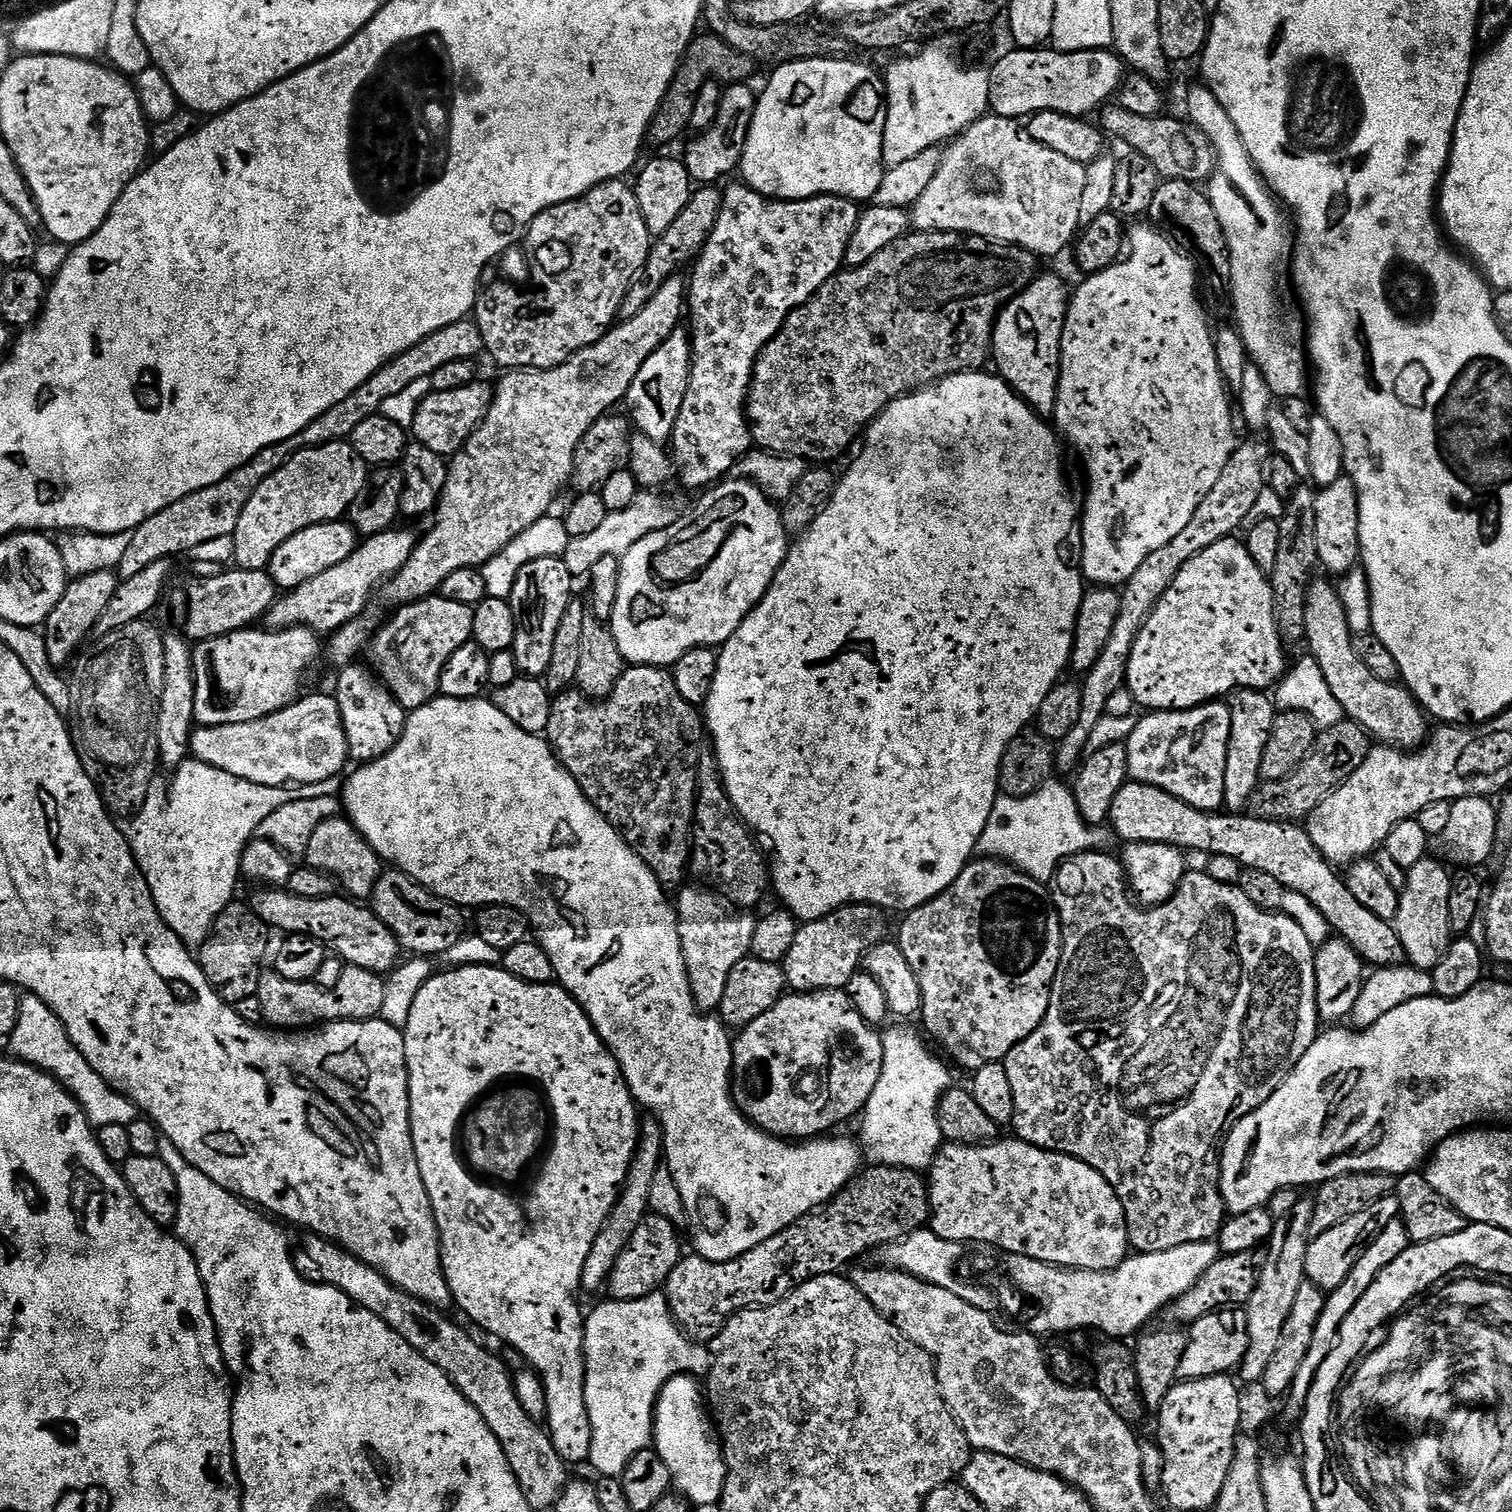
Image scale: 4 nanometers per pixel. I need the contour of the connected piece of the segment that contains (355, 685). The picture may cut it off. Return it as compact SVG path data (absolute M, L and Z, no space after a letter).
M353 662L346 668L339 669L334 695L340 713L342 726L346 730L349 757L357 765L369 764L371 760L382 758L397 744L404 733L406 709L390 694L388 687L371 667Z

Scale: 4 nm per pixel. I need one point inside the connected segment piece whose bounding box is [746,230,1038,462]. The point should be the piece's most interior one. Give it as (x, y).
(925, 308)

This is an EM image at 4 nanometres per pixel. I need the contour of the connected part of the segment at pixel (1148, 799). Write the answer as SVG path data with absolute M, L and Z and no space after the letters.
M1134 779L1114 794L1114 802L1110 805L1108 824L1113 837L1116 836L1124 844L1169 844L1171 848L1181 850L1202 850L1208 857L1225 856L1234 858L1234 862L1240 864L1241 869L1252 869L1270 874L1276 878L1281 886L1294 894L1302 894L1302 898L1310 898L1310 902L1323 914L1329 929L1339 939L1342 939L1357 952L1365 965L1373 969L1398 967L1405 963L1406 957L1402 938L1398 938L1395 927L1389 921L1378 918L1372 910L1366 910L1354 894L1350 894L1347 879L1340 878L1334 873L1333 865L1329 864L1324 856L1310 842L1310 834L1299 823L1281 822L1278 820L1266 820L1255 814L1223 814L1219 811L1204 812L1200 808L1190 806L1182 802L1182 798L1174 798L1166 790L1158 786L1143 784Z

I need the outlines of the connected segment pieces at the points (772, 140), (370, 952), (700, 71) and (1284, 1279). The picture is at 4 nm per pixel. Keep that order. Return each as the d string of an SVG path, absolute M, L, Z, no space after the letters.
M821 58L819 60L789 60L781 63L780 68L768 80L764 93L759 93L754 110L754 118L750 122L750 130L746 138L744 153L738 169L743 183L753 188L758 194L767 196L770 200L809 200L815 196L842 196L845 200L857 202L871 201L878 194L878 186L882 186L882 178L886 171L884 163L884 131L888 117L888 97L886 95L886 80L868 64L859 64L849 58Z
M260 890L250 900L252 911L258 913L269 929L290 936L309 936L324 944L329 953L335 954L345 965L381 974L391 973L402 960L398 938L378 918L371 907L345 898L340 894L322 897L304 897L287 890Z
M711 34L693 36L684 59L680 61L676 76L672 79L672 85L668 87L666 98L658 106L650 122L647 139L651 143L653 140L656 144L668 144L671 140L678 139L684 131L689 131L695 99L698 98L699 91L707 80L715 78L720 82L748 82L753 79L752 67L754 61L751 57L743 56L741 52L722 42L722 38Z
M1302 1198L1290 1214L1279 1217L1269 1238L1266 1251L1268 1257L1263 1257L1258 1268L1254 1294L1250 1294L1246 1311L1248 1313L1248 1349L1244 1360L1238 1369L1241 1381L1259 1385L1266 1374L1266 1366L1270 1366L1270 1358L1278 1347L1278 1338L1282 1336L1282 1326L1286 1326L1286 1318L1290 1318L1290 1309L1294 1306L1294 1297L1298 1294L1298 1286L1306 1282L1306 1250L1308 1249L1308 1227L1314 1218L1316 1201L1312 1198Z

